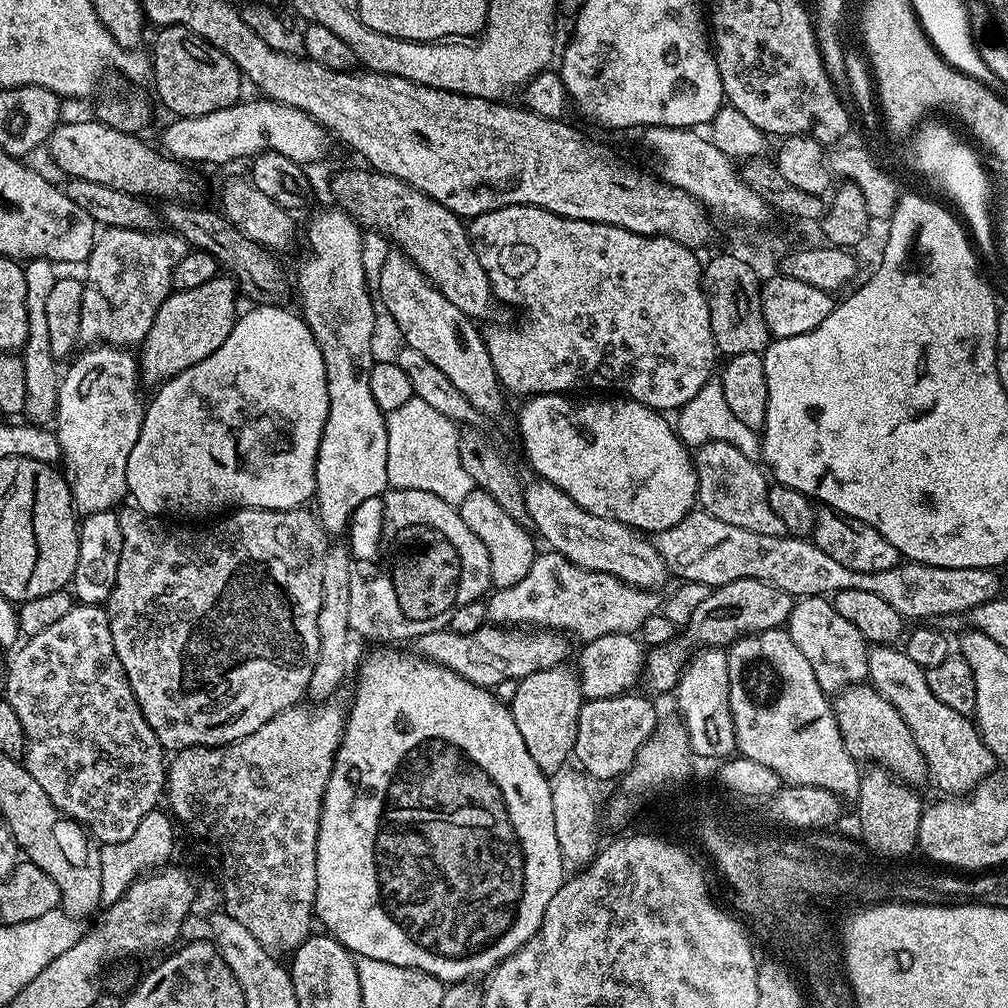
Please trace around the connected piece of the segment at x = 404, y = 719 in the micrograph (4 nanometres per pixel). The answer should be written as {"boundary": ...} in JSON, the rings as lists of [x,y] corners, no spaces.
{"boundary":[[[384,652],[377,660],[368,660],[360,668],[360,681],[356,684],[356,697],[352,700],[352,708],[347,709],[344,722],[344,737],[336,751],[336,761],[332,767],[330,778],[326,782],[326,794],[322,802],[322,814],[320,815],[320,829],[318,830],[318,846],[316,847],[316,873],[318,874],[318,886],[316,887],[316,910],[318,920],[325,924],[327,935],[333,936],[339,944],[343,944],[349,952],[356,956],[366,958],[378,958],[378,962],[394,962],[394,966],[406,966],[416,968],[419,972],[428,972],[436,980],[445,985],[458,984],[471,981],[473,978],[483,977],[497,968],[507,956],[513,956],[520,947],[540,928],[542,918],[546,914],[546,906],[558,894],[560,887],[566,879],[566,865],[564,855],[560,853],[558,846],[558,834],[554,834],[554,806],[552,805],[552,786],[549,777],[530,758],[530,750],[526,750],[526,742],[522,742],[522,734],[518,734],[518,726],[514,726],[514,718],[509,705],[496,699],[495,695],[487,688],[479,688],[477,684],[471,684],[466,678],[462,678],[454,670],[446,666],[436,664],[432,660],[426,660],[419,655],[396,657],[392,652]]]}

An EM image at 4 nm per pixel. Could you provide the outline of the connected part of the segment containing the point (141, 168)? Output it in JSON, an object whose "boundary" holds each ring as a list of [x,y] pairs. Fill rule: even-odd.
{"boundary":[[[95,118],[89,120],[72,120],[57,124],[50,134],[46,152],[65,172],[65,177],[86,182],[98,182],[114,190],[122,190],[131,196],[153,198],[168,196],[172,202],[188,202],[199,190],[200,184],[187,172],[179,159],[171,158],[163,151],[151,148],[140,141],[139,135],[122,130],[107,128]]]}

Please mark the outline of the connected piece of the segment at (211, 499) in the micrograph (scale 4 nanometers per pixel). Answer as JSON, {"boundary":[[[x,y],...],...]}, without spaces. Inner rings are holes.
{"boundary":[[[264,302],[268,304],[260,304],[257,308],[252,308],[248,313],[241,315],[237,319],[236,325],[230,330],[230,338],[226,338],[226,342],[222,342],[222,346],[218,350],[214,350],[214,354],[210,354],[210,358],[206,358],[202,362],[198,362],[194,366],[190,366],[186,370],[182,370],[177,376],[170,380],[164,381],[155,389],[156,397],[147,401],[144,410],[144,421],[142,422],[142,430],[138,434],[138,442],[134,442],[134,450],[130,450],[130,458],[126,462],[126,482],[128,483],[128,496],[131,503],[139,508],[142,512],[148,512],[151,516],[162,516],[165,518],[180,518],[184,516],[204,516],[207,512],[216,512],[219,508],[228,508],[224,510],[239,510],[241,508],[265,508],[266,510],[290,510],[291,508],[305,507],[315,497],[316,494],[316,459],[318,458],[318,446],[322,442],[322,430],[326,426],[326,414],[328,413],[328,383],[326,382],[326,366],[322,358],[322,350],[320,344],[314,338],[314,334],[308,328],[308,323],[304,321],[304,317],[292,312],[288,308],[279,308],[279,303]]]}

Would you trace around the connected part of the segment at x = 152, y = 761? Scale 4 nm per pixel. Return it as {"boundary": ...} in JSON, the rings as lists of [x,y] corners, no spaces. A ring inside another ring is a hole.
{"boundary":[[[77,603],[63,618],[58,618],[58,622],[54,622],[54,626],[42,630],[42,634],[27,637],[16,650],[12,661],[8,664],[8,677],[4,680],[2,696],[10,706],[14,706],[14,714],[18,714],[18,722],[22,722],[26,741],[22,763],[27,768],[30,778],[34,778],[34,782],[38,782],[38,786],[42,786],[42,790],[46,790],[46,798],[50,798],[50,802],[54,802],[54,806],[58,806],[60,812],[69,816],[71,820],[76,820],[84,825],[93,841],[99,842],[101,845],[125,842],[126,838],[130,838],[134,830],[137,829],[143,816],[156,810],[165,795],[166,752],[160,747],[154,730],[150,730],[150,722],[146,722],[146,718],[134,698],[134,690],[126,678],[126,670],[122,670],[122,662],[118,662],[118,654],[114,650],[114,642],[110,638],[110,622],[107,611],[94,604]]]}

